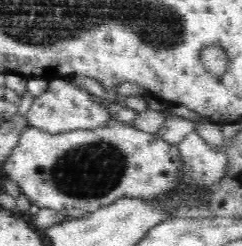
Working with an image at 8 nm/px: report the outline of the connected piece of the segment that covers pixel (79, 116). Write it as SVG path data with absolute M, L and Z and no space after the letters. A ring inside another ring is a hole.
M73 77L49 78L47 89L39 96L35 96L31 107L25 115L26 125L50 134L63 133L75 128L94 128L102 126L110 119L104 107L100 107L89 91L71 82Z

